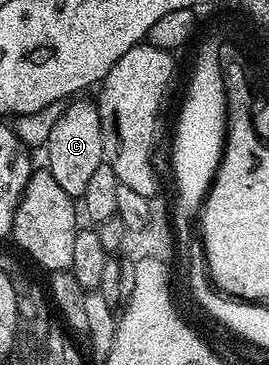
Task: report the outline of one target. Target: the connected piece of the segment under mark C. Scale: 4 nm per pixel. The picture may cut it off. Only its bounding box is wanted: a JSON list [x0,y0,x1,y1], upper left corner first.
[44,96,104,199]

